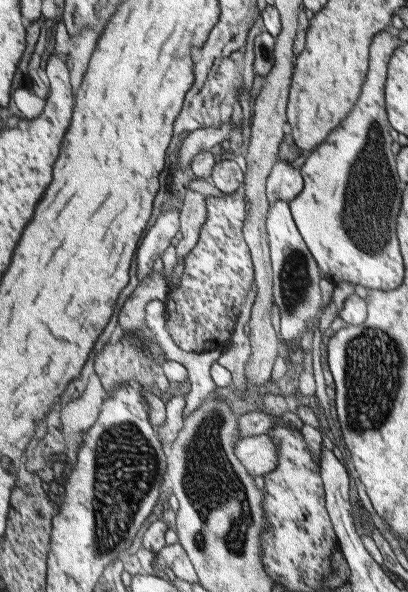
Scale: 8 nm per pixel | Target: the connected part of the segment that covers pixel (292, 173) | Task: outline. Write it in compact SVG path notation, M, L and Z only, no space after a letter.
M277 161L267 182L265 183L268 203L274 201L293 201L303 190L303 177L300 171L294 169L289 163Z

